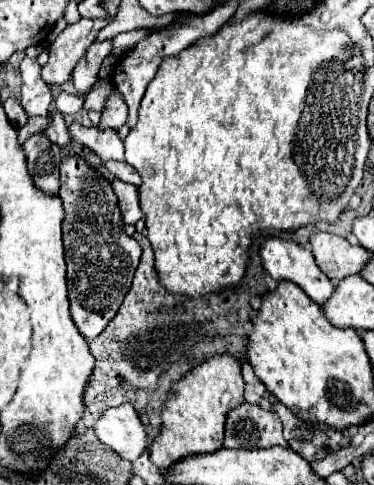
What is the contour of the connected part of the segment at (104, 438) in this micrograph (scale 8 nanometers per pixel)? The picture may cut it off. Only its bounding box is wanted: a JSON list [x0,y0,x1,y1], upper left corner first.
[94,404,150,462]

